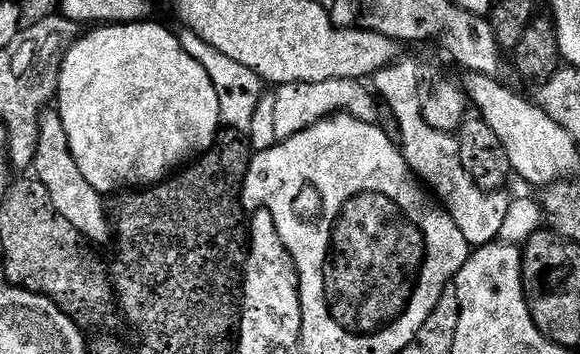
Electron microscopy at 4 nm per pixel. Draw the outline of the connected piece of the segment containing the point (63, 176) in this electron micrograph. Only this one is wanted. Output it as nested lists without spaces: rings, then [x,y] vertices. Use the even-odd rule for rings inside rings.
[[[57,108],[43,109],[42,116],[38,118],[38,146],[32,151],[32,161],[33,157],[33,174],[45,187],[46,196],[49,197],[53,209],[64,219],[68,219],[68,223],[72,223],[79,238],[95,246],[109,246],[112,241],[112,221],[111,218],[106,218],[106,209],[102,206],[103,194],[98,193],[96,187],[92,187],[88,179],[84,179],[84,175],[80,175],[80,167],[76,167],[75,157],[68,147],[67,131],[64,130],[64,123]]]

